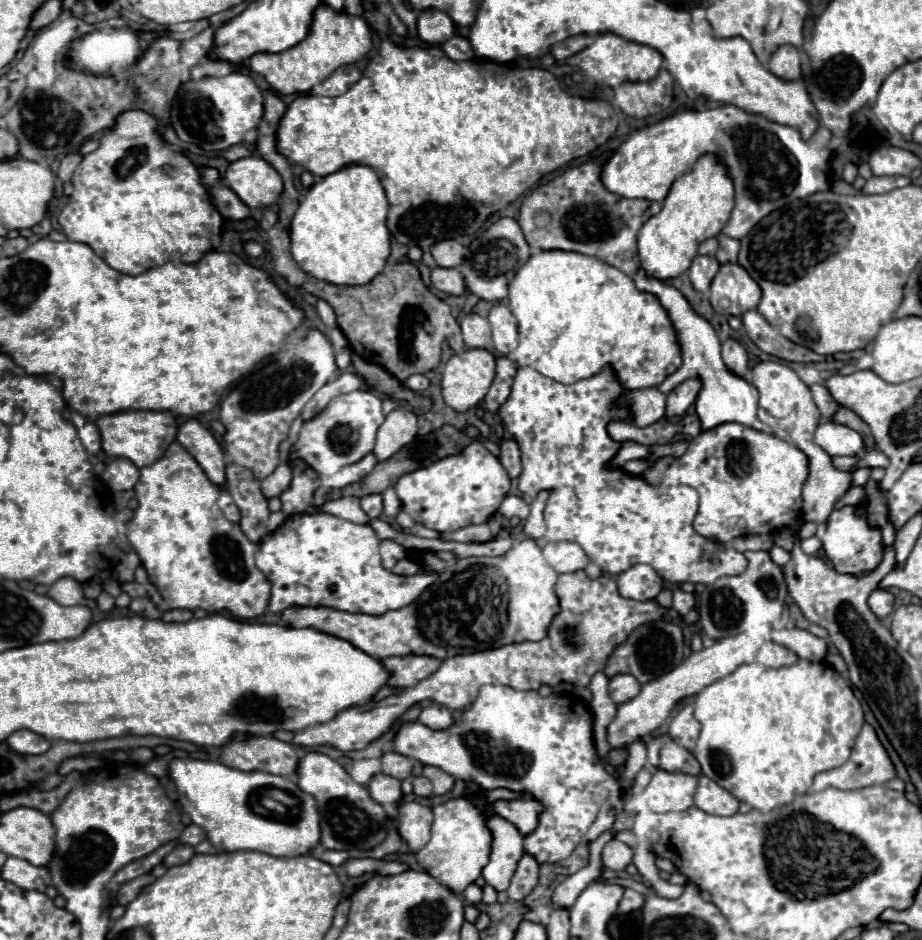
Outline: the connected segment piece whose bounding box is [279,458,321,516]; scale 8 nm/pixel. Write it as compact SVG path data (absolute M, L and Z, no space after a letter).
M295 458L295 460L289 460L289 466L293 470L293 478L291 478L289 488L283 490L281 496L279 496L281 502L283 502L281 512L285 516L293 516L293 514L305 512L311 506L313 492L321 484L319 474L313 468L309 468L307 462Z

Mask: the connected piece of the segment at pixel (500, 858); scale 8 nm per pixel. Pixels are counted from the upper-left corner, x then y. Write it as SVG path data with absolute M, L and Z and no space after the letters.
M489 816L487 828L491 832L491 856L481 876L489 886L501 892L509 888L509 880L523 856L523 836L501 816Z

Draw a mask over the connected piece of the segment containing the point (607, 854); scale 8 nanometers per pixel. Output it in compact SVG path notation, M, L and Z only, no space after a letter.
M611 840L605 844L603 848L603 866L609 868L609 870L615 870L615 872L621 872L625 870L633 860L633 850L619 842L619 840Z

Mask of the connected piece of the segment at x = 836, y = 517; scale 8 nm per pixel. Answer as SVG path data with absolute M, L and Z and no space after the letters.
M845 506L843 510L835 510L829 516L827 540L823 540L823 550L825 550L827 558L833 562L833 566L835 566L837 572L843 572L843 574L869 572L883 558L881 530L879 528L869 528L867 518L865 518L865 508Z

